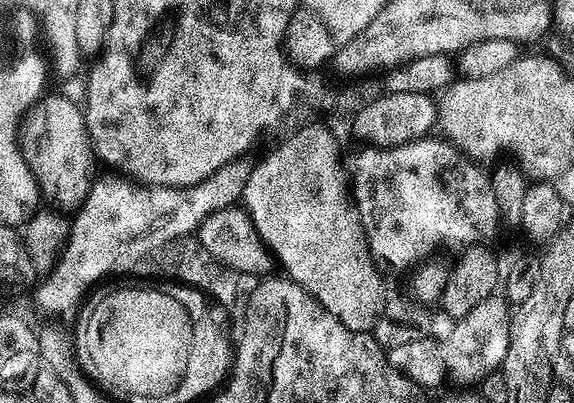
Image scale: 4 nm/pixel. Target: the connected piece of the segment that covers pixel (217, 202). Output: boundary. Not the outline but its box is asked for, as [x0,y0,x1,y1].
[40,164,246,314]

